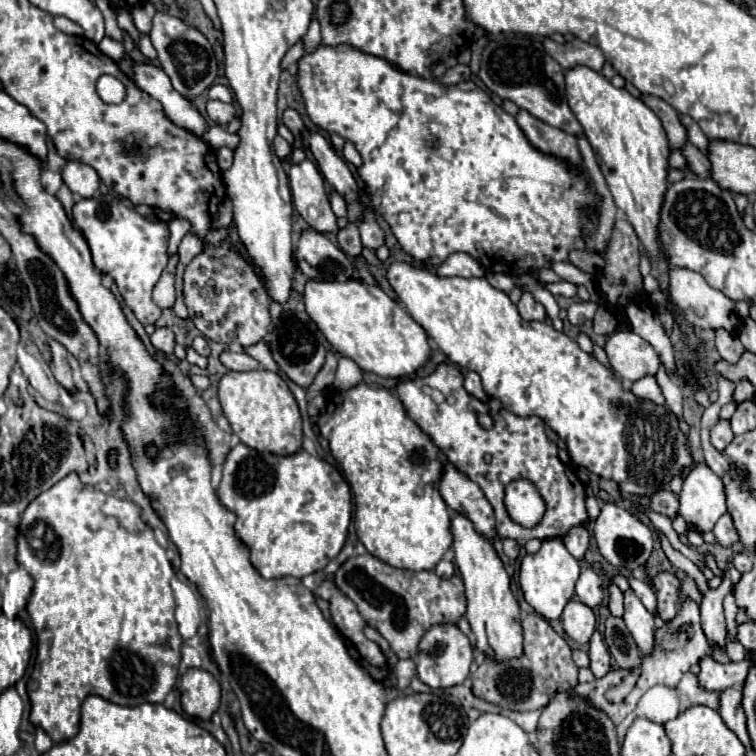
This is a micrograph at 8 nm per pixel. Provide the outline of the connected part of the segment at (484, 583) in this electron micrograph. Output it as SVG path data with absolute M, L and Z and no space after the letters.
M454 514L454 518L450 520L450 532L454 536L454 563L466 586L466 620L470 622L470 628L476 636L476 648L484 654L494 656L498 662L520 656L520 606L514 594L510 592L510 578L506 574L504 562L500 560L492 542L486 536L482 536L464 514Z

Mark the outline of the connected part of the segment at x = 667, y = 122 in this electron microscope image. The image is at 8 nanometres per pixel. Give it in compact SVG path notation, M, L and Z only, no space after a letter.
M642 96L642 100L656 112L656 116L662 120L662 126L666 130L666 136L668 136L668 142L670 142L670 148L674 150L682 150L684 144L688 142L688 136L686 136L686 128L682 126L680 118L678 118L678 112L666 104L662 98L656 98L656 96Z

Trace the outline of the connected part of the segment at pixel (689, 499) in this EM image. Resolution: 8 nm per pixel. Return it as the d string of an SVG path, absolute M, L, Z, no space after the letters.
M706 464L694 466L682 486L680 514L698 532L710 532L726 512L724 482Z

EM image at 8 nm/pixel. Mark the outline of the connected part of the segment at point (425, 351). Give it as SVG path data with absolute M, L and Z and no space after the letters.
M308 280L304 288L306 314L316 322L332 350L354 360L362 370L382 378L406 378L422 368L430 358L428 334L412 320L402 302L392 300L376 286L360 280L316 282Z

